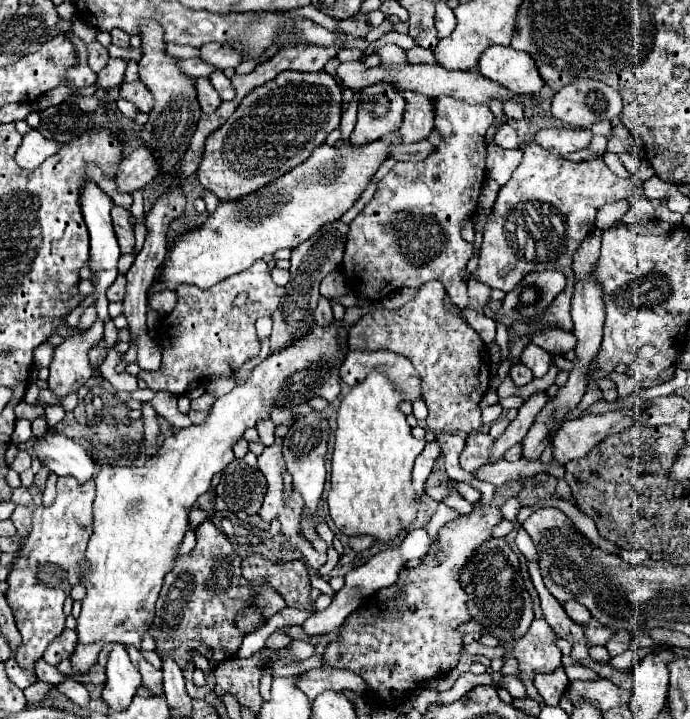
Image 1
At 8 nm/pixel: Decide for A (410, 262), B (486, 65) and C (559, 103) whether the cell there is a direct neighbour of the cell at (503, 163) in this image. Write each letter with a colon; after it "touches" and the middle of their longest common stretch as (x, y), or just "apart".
A: touches (486, 160)
B: apart
C: apart

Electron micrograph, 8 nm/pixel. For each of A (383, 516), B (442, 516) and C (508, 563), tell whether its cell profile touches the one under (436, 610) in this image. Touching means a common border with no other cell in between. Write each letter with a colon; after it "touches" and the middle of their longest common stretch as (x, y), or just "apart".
A: apart
B: touches (445, 526)
C: touches (460, 582)

